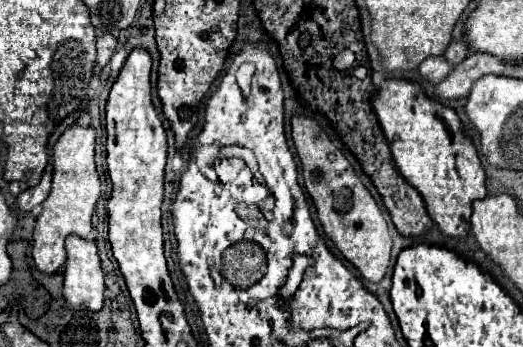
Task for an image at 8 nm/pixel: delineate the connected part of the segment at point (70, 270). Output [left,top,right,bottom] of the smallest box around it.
[64,235,104,311]

